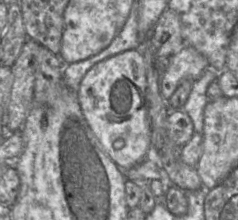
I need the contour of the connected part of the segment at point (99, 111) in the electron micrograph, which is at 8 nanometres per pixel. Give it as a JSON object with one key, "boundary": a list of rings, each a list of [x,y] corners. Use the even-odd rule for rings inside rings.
{"boundary":[[[131,49],[110,56],[93,65],[83,76],[76,91],[82,114],[90,129],[99,140],[104,152],[123,171],[129,170],[148,153],[152,153],[145,89],[146,67],[142,53],[140,49]],[[117,139],[124,141],[123,147],[118,150],[113,147],[113,143]]]}

